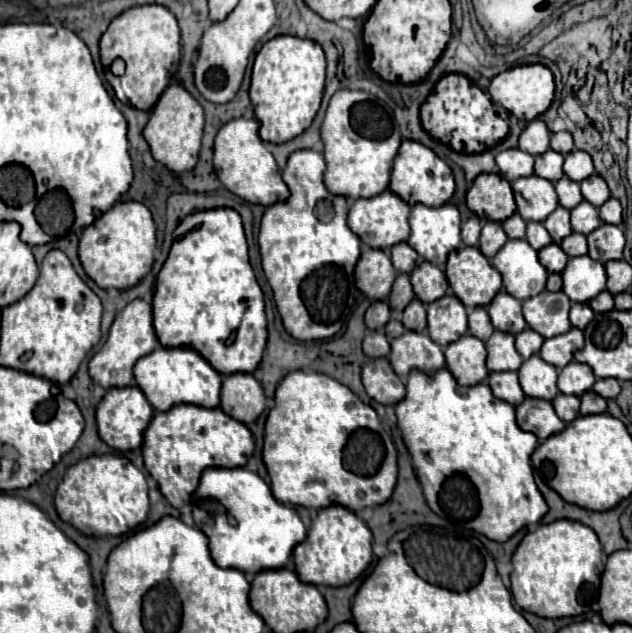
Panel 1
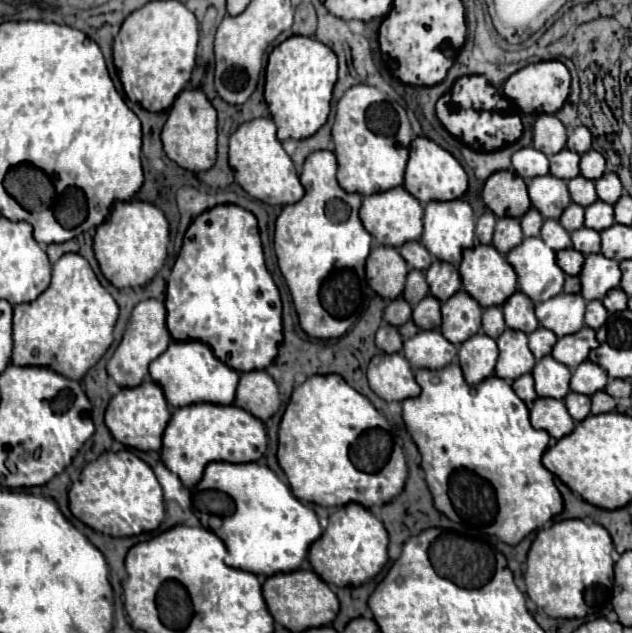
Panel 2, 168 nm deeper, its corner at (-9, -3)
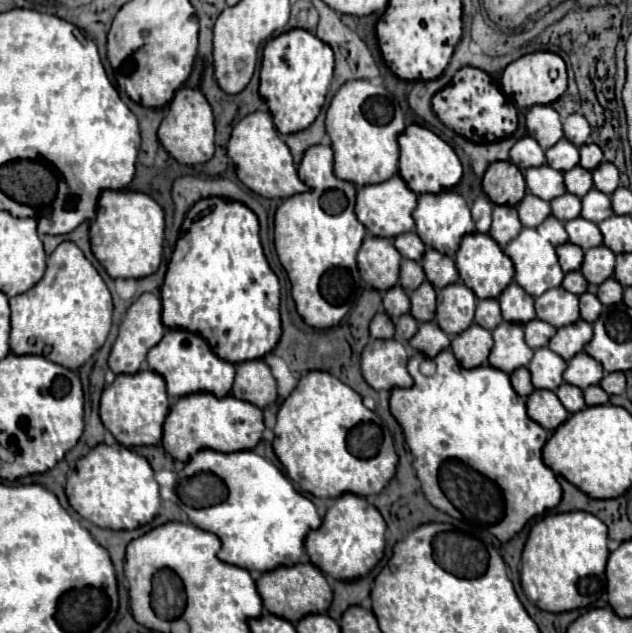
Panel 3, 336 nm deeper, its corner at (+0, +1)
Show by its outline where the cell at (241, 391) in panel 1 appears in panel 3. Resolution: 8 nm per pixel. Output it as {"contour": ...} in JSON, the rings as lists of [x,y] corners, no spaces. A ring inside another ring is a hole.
{"contour":[[[263,359],[243,361],[237,365],[235,385],[231,391],[233,397],[249,401],[257,407],[265,407],[277,399],[277,381]]]}

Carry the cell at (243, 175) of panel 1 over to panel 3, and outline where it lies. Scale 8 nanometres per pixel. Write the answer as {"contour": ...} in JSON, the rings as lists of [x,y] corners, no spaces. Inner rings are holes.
{"contour":[[[255,111],[247,117],[243,117],[229,139],[227,153],[231,161],[237,165],[237,177],[255,193],[269,197],[269,199],[283,199],[297,193],[305,193],[307,185],[297,177],[297,169],[291,157],[289,147],[279,137],[273,117],[267,111]]]}

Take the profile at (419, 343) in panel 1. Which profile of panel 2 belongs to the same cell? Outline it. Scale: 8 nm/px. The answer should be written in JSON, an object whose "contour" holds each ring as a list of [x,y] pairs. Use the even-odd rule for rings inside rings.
{"contour":[[[418,331],[414,337],[404,341],[404,357],[412,369],[442,369],[456,359],[458,349],[442,337],[440,331]]]}

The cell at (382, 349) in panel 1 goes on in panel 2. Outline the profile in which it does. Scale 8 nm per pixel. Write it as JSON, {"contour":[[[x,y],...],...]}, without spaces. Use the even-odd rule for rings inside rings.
{"contour":[[[384,323],[376,333],[376,347],[384,353],[398,353],[402,349],[402,337],[396,327]]]}

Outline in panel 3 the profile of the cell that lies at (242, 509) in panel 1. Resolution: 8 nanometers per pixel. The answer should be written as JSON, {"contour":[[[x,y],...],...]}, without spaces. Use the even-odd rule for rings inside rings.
{"contour":[[[201,449],[185,463],[183,471],[211,471],[179,481],[177,495],[189,505],[183,506],[189,521],[221,539],[219,559],[225,563],[261,573],[281,565],[295,565],[305,553],[305,535],[321,525],[313,501],[301,495],[295,483],[281,473],[279,467],[255,451],[219,453],[213,449]]]}

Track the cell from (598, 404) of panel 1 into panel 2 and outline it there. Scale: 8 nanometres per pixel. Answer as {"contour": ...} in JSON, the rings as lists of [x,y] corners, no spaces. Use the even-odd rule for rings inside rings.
{"contour":[[[598,391],[592,395],[592,413],[598,415],[598,413],[610,413],[616,409],[616,401],[604,393],[604,391]]]}

